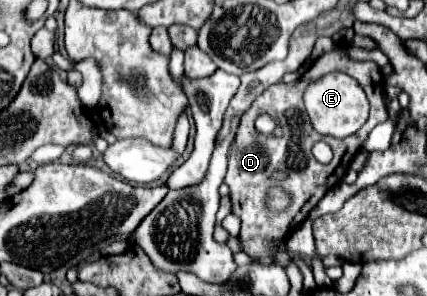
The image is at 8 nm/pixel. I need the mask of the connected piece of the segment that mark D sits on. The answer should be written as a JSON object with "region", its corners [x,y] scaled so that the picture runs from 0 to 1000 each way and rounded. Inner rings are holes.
{"region":[[[773,172],[754,193],[745,193],[735,206],[735,220],[698,274],[632,287],[609,328],[600,328],[590,361],[562,402],[548,483],[543,483],[539,517],[534,517],[534,584],[525,598],[525,618],[539,632],[543,720],[567,740],[562,814],[567,814],[571,848],[585,868],[595,868],[604,889],[628,895],[637,848],[651,834],[651,828],[632,828],[632,821],[646,821],[660,801],[670,801],[674,780],[684,780],[693,760],[703,760],[721,733],[731,699],[740,699],[740,686],[763,659],[763,645],[773,645],[796,611],[796,598],[810,591],[815,551],[843,510],[862,449],[885,416],[899,416],[904,402],[909,402],[909,375],[904,375],[904,355],[899,355],[899,260],[895,260],[890,226],[876,220],[876,213],[820,206],[796,172]],[[773,240],[820,240],[820,253],[848,287],[848,301],[862,321],[867,395],[852,416],[852,429],[838,449],[829,449],[824,463],[787,470],[787,476],[778,470],[782,537],[778,537],[778,551],[754,557],[731,524],[731,490],[740,476],[749,476],[754,456],[745,456],[731,436],[731,422],[717,395],[712,348],[707,348],[707,314],[712,314],[717,287],[726,287],[735,267],[749,267],[754,253],[763,253]],[[614,382],[628,382],[646,402],[646,436],[632,456],[614,456],[595,436],[595,409]],[[651,571],[679,584],[679,618],[665,625],[665,639],[674,645],[674,659],[684,672],[679,693],[674,693],[674,740],[632,740],[632,733],[623,733],[623,645],[632,639],[628,598]]]}

